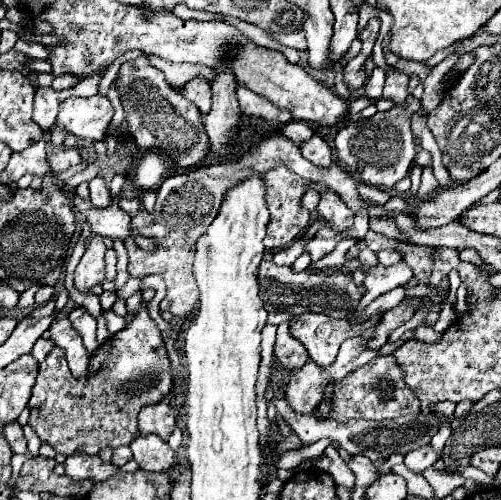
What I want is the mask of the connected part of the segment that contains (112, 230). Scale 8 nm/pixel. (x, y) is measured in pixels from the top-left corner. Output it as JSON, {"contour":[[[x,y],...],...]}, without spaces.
{"contour":[[[121,194],[116,196],[108,208],[96,208],[90,202],[80,200],[78,196],[74,198],[72,204],[86,218],[86,222],[90,224],[94,234],[102,234],[102,236],[108,236],[112,240],[122,240],[122,242],[126,242],[128,238],[134,238],[140,248],[156,250],[156,240],[132,232],[132,218],[130,218],[130,214],[126,214],[118,206],[121,198]]]}

